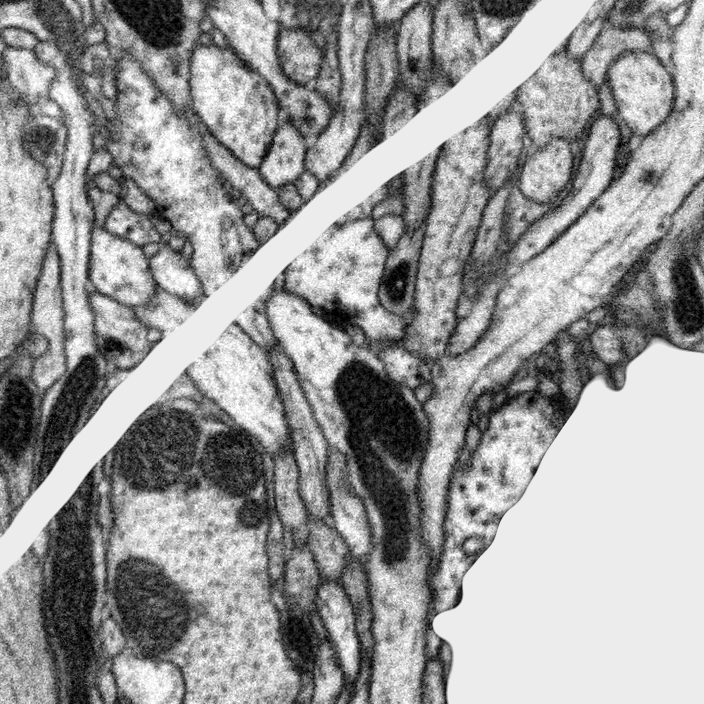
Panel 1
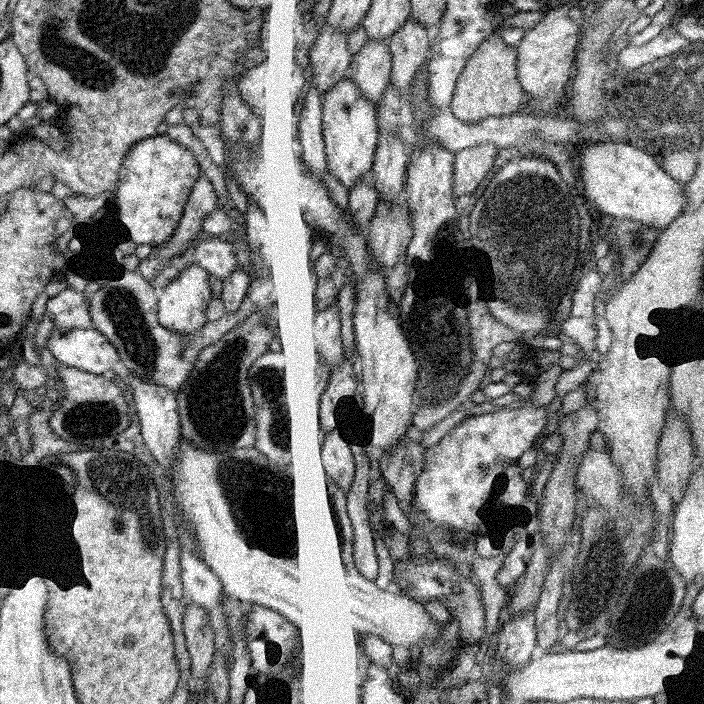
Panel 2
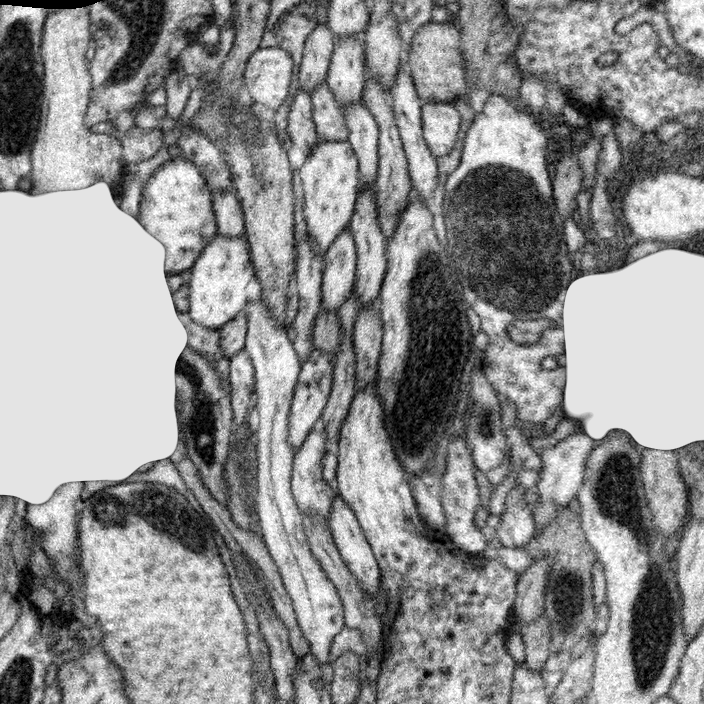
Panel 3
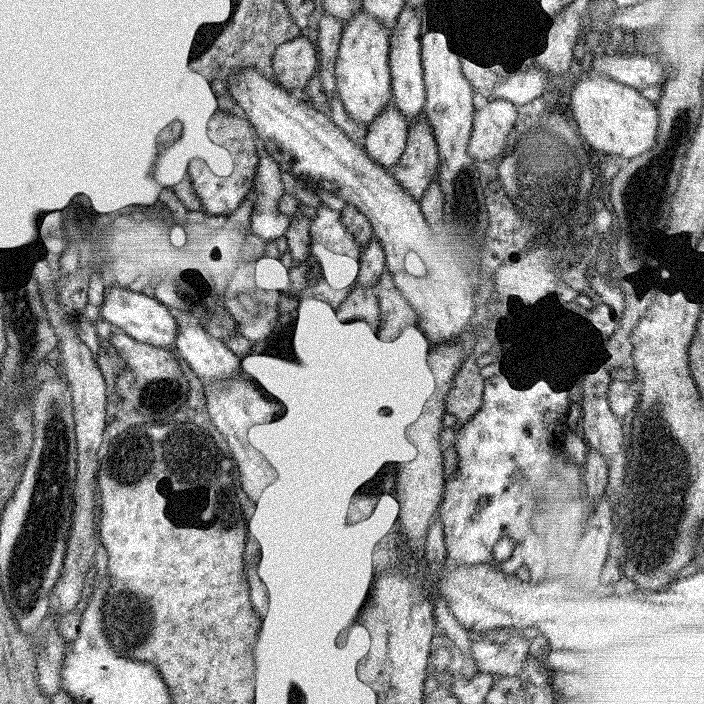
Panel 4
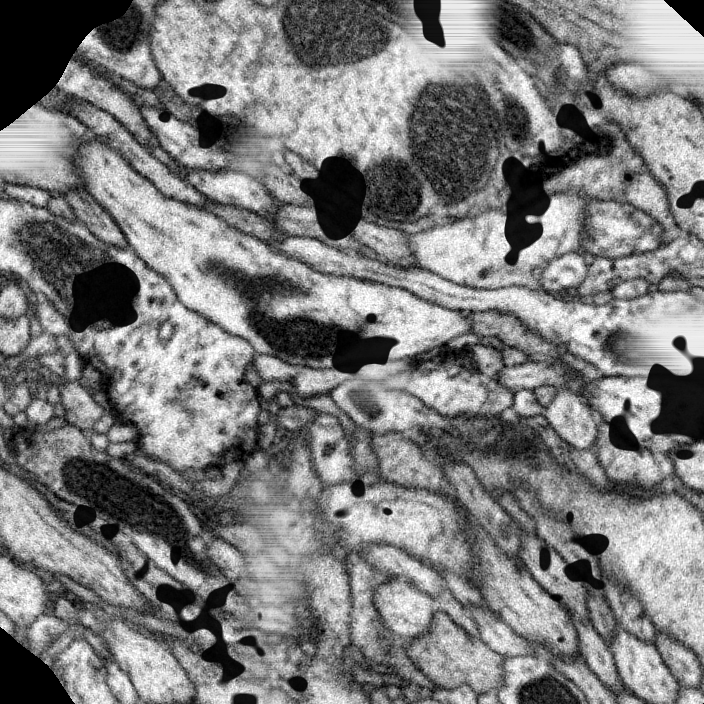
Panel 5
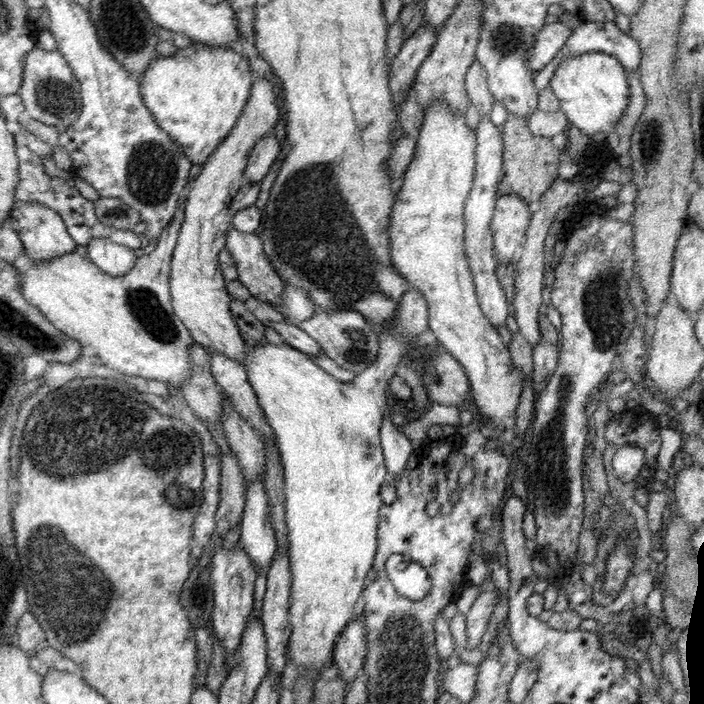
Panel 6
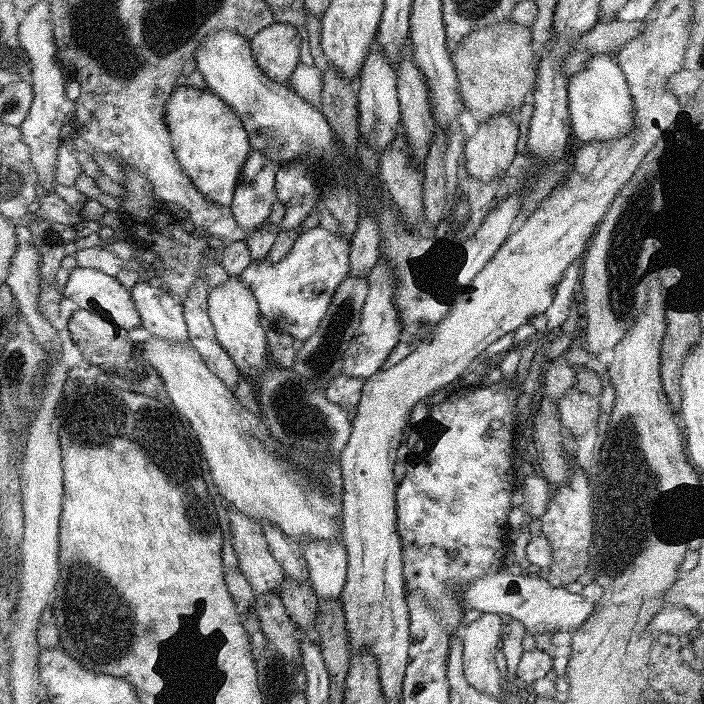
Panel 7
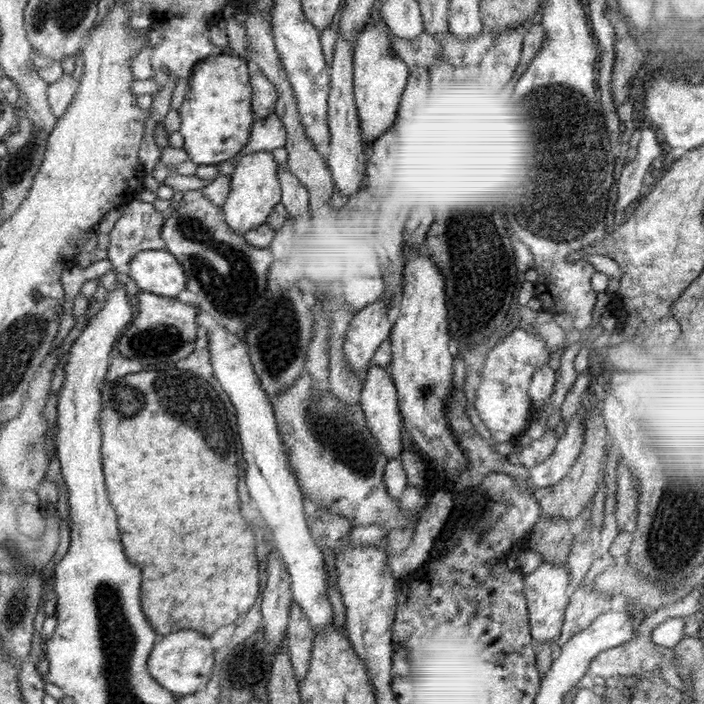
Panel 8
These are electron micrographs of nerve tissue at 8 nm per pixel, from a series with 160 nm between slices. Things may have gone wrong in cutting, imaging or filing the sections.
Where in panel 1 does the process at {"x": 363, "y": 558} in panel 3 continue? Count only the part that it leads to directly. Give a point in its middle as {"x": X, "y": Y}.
{"x": 403, "y": 367}

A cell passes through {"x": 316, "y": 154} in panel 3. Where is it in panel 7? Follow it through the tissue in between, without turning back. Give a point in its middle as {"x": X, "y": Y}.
{"x": 352, "y": 21}

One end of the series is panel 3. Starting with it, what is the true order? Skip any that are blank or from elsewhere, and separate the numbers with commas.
3, 8, 2, 4, 7, 1, 5, 6

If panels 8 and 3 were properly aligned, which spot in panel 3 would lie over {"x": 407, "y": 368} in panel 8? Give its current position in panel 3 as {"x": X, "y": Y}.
{"x": 357, "y": 465}

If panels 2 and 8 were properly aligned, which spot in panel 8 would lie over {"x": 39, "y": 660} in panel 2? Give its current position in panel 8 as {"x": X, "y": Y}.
{"x": 106, "y": 577}

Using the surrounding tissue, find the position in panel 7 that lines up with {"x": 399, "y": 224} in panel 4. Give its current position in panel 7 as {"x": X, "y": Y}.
{"x": 392, "y": 239}

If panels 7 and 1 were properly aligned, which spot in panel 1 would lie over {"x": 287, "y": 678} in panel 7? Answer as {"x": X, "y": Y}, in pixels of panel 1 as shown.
{"x": 314, "y": 659}

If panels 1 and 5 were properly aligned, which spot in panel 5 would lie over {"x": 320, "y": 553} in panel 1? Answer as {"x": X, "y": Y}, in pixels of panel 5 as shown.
{"x": 261, "y": 197}

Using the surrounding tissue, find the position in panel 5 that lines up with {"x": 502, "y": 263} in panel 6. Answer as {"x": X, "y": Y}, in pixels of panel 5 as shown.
{"x": 352, "y": 582}

